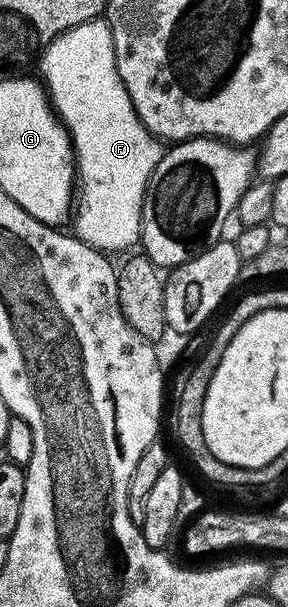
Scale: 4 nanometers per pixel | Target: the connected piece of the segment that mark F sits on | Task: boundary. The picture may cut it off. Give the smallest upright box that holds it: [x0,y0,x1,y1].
[41,17,164,251]

